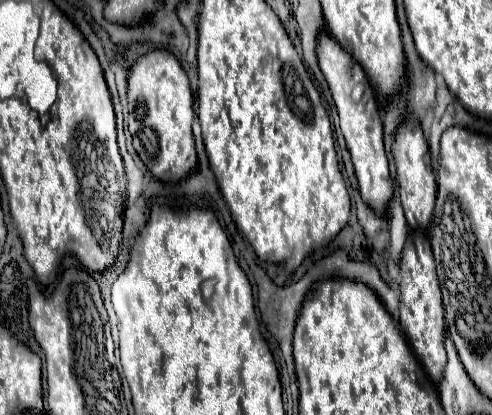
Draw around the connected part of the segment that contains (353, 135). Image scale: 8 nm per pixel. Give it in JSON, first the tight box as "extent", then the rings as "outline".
{"extent":[316,34,394,216],"outline":[[[320,34],[316,52],[318,52],[318,64],[330,86],[334,104],[338,108],[340,130],[352,154],[352,164],[358,178],[360,196],[378,216],[384,216],[394,192],[394,180],[390,178],[390,170],[388,170],[388,158],[386,158],[384,142],[382,142],[382,120],[380,120],[380,110],[372,92],[372,86],[366,80],[362,68],[352,60],[352,56],[348,56],[340,48],[340,44],[336,44],[336,40],[330,38],[328,34]]]}

